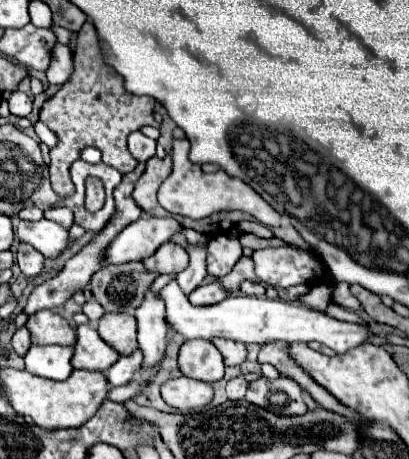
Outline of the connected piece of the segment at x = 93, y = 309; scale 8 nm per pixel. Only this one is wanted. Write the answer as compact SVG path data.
M90 300L90 302L86 302L84 304L84 308L82 308L82 312L92 320L92 322L96 322L96 320L100 320L102 318L102 314L104 314L104 310L100 308L100 304L96 302L96 300Z

